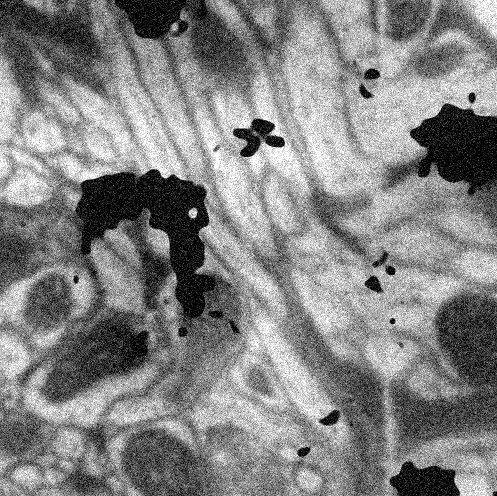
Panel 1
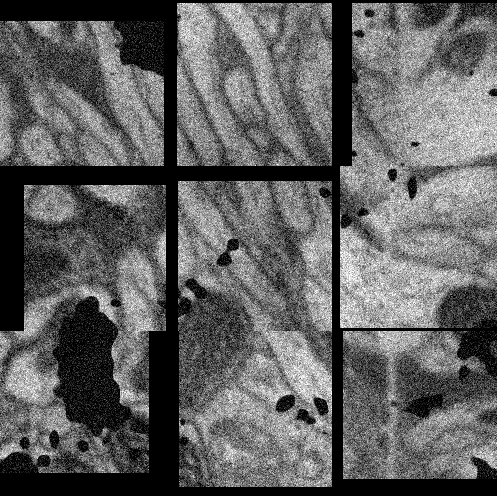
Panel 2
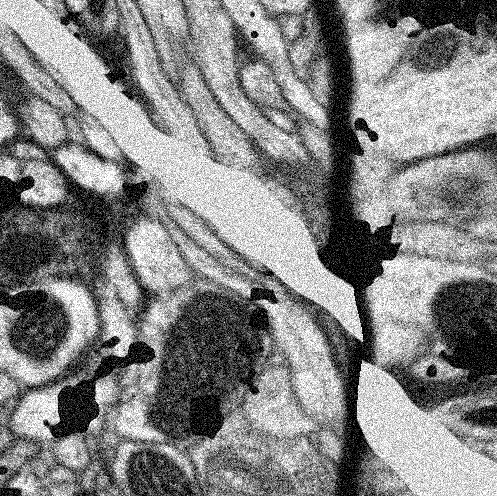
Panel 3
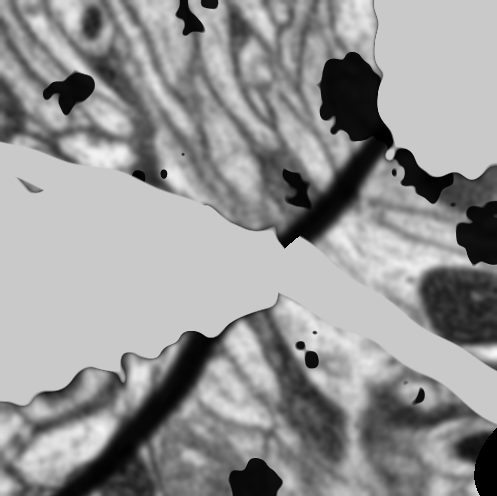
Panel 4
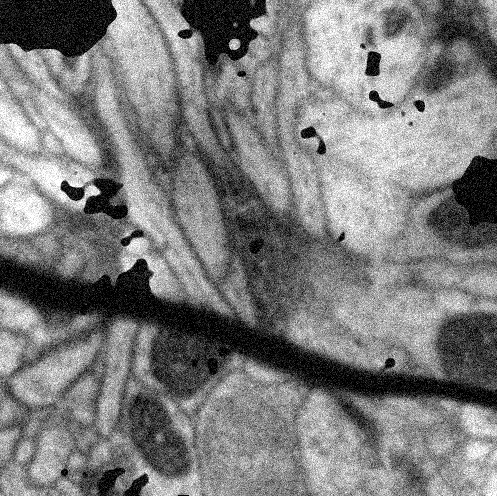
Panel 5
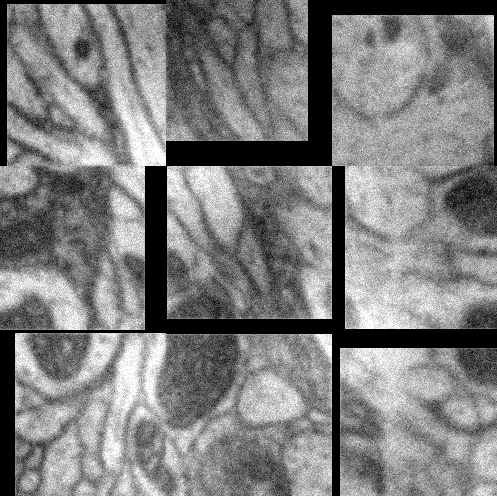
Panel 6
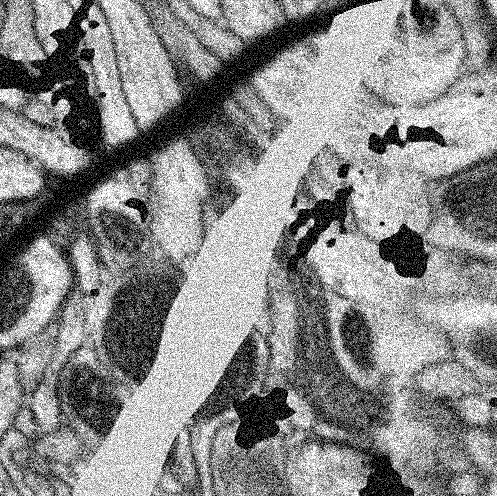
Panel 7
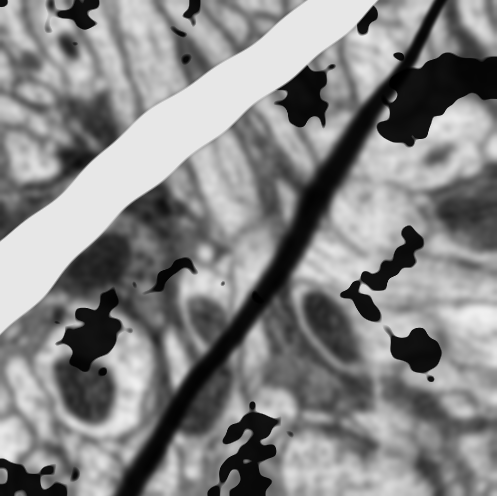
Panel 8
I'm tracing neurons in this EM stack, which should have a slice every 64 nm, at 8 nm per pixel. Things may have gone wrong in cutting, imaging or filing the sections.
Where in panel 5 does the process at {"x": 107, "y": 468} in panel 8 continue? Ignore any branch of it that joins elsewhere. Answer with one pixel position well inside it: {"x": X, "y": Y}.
{"x": 54, "y": 445}

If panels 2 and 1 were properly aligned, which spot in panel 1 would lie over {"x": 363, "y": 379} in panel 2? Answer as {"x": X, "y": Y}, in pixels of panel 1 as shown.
{"x": 359, "y": 403}

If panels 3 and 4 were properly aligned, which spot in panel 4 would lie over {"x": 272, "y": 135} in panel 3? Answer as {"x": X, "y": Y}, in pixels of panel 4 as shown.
{"x": 259, "y": 129}

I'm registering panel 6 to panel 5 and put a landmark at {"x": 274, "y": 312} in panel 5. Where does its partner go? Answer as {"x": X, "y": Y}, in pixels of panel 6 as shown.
{"x": 284, "y": 263}

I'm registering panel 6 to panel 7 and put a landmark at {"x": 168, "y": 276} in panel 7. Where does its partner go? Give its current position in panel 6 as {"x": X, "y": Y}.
{"x": 216, "y": 309}

